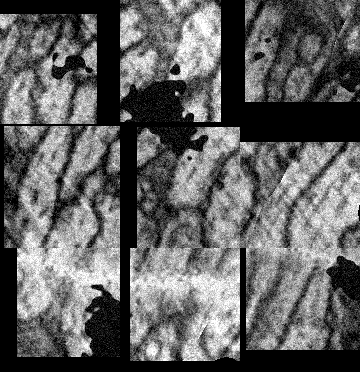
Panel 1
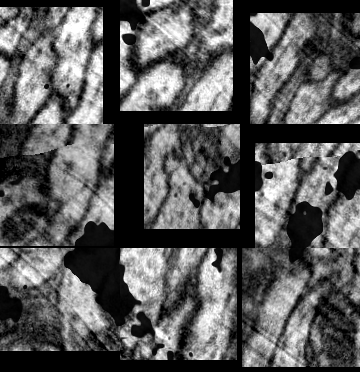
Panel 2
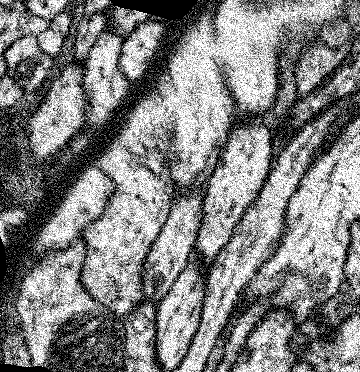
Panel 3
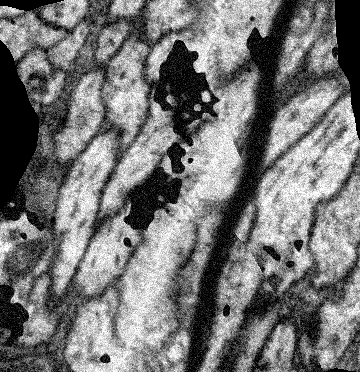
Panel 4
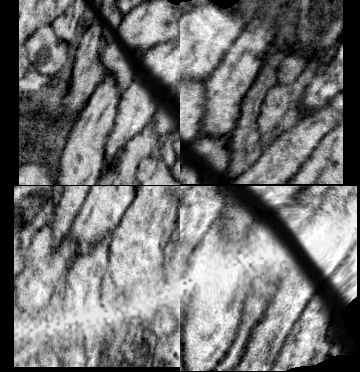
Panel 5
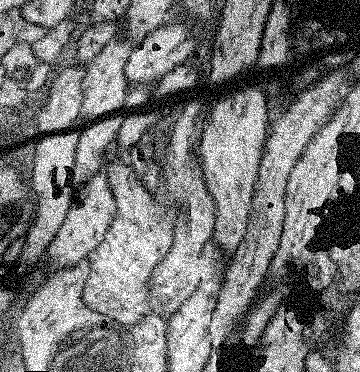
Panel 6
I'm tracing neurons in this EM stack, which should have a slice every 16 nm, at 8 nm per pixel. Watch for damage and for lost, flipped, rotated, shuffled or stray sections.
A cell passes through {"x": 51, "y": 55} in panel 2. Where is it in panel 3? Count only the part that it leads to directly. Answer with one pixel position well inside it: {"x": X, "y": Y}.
{"x": 58, "y": 116}

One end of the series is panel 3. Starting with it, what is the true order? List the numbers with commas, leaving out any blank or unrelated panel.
3, 6, 4, 1, 5, 2

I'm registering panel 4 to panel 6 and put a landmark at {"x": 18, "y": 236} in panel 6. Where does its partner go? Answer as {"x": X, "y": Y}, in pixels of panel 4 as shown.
{"x": 40, "y": 274}

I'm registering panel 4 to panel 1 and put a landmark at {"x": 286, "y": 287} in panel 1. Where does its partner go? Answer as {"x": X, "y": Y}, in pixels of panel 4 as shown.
{"x": 251, "y": 331}

